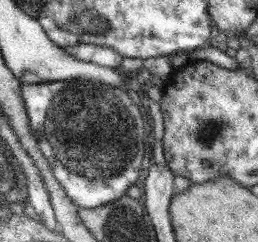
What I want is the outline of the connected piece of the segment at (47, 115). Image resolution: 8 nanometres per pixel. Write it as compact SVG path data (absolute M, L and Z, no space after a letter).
M72 79L68 81L52 81L50 83L41 84L23 84L23 99L27 105L27 113L30 115L30 125L36 141L42 151L42 155L48 159L54 177L60 181L60 185L64 187L64 193L77 205L78 208L94 209L102 205L106 205L127 193L131 185L136 185L136 180L140 177L140 169L142 167L142 159L144 157L146 145L144 145L144 117L140 115L140 111L136 109L136 105L128 99L122 99L118 95L129 95L129 93L120 87L112 87L112 85L104 85L98 79Z

